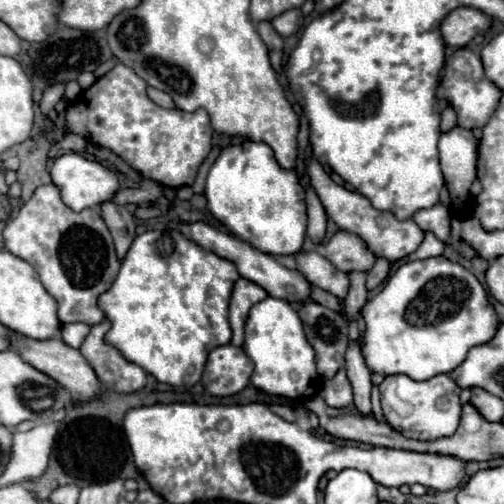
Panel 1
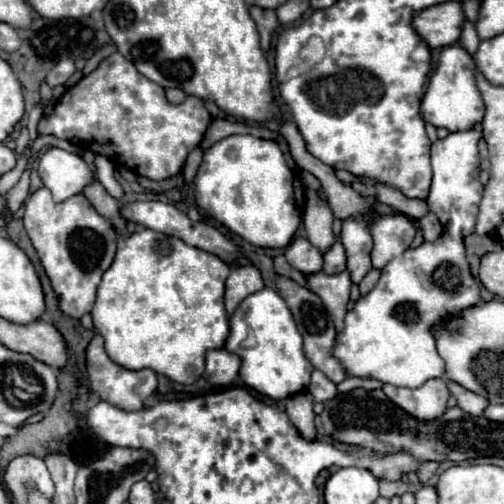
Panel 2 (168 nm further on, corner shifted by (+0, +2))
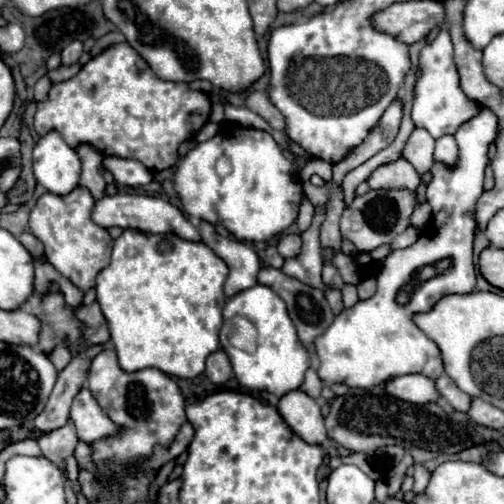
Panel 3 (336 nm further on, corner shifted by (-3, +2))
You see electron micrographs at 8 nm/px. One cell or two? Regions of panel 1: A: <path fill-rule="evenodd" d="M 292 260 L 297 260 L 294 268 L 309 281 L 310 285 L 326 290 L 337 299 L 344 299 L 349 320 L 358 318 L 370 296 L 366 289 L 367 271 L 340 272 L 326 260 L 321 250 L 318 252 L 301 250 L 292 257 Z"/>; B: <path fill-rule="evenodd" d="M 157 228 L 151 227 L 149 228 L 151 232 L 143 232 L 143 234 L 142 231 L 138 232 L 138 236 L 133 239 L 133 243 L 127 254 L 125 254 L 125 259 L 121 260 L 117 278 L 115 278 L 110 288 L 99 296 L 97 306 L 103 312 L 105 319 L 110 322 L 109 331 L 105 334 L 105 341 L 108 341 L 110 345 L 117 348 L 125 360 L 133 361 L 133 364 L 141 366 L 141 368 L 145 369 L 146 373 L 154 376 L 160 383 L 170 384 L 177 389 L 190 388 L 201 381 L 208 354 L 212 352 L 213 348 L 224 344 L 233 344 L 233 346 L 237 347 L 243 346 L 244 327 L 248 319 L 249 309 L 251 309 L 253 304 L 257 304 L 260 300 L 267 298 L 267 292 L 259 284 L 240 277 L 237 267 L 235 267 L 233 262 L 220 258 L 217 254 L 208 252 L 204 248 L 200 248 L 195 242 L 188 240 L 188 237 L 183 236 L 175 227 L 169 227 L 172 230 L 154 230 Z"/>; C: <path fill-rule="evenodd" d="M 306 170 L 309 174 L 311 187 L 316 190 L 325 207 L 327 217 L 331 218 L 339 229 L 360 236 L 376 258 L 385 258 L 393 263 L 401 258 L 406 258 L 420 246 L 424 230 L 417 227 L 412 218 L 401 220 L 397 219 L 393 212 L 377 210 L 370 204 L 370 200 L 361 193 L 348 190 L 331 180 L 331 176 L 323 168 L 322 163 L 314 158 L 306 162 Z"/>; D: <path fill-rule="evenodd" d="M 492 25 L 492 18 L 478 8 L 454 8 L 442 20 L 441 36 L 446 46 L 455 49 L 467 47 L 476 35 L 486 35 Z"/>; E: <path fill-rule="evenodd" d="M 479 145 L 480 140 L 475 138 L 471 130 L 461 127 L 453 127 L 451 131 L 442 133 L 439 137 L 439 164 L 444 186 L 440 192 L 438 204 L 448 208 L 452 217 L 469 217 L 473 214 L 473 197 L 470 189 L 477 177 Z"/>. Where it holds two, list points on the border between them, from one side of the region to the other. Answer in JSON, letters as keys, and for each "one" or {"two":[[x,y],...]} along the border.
{"A":{"two":[[348,273],[349,285],[346,296],[343,298]]},"B":{"two":[[239,276],[232,284],[227,307],[227,319],[231,331],[230,343]]},"C":"one","D":"one","E":"one"}

